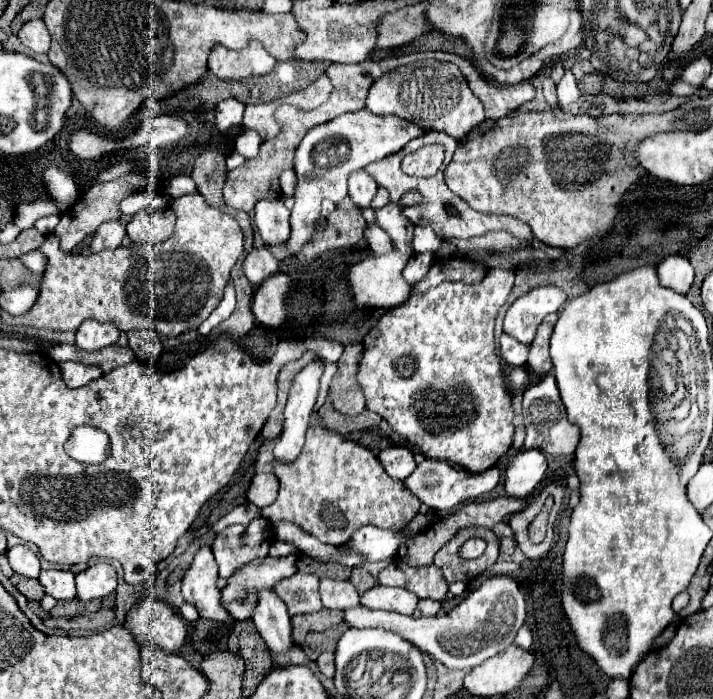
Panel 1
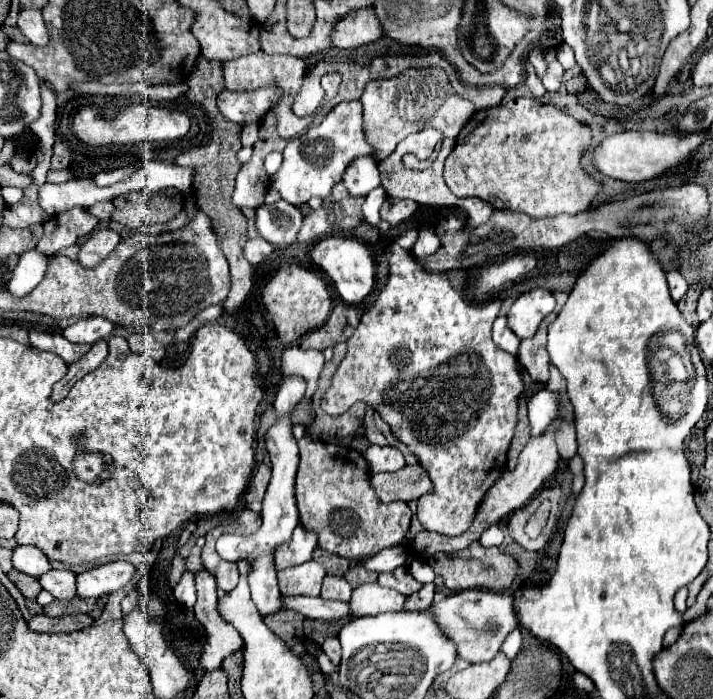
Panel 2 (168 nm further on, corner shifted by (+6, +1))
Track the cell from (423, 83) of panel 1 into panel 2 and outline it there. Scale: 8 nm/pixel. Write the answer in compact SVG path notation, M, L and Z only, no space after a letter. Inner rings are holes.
M442 67L406 69L394 79L374 79L366 85L360 103L364 107L364 131L370 145L376 149L376 161L382 161L388 153L392 153L394 145L398 145L406 135L426 127L440 129L444 137L456 137L470 115L476 111L474 103L454 93Z

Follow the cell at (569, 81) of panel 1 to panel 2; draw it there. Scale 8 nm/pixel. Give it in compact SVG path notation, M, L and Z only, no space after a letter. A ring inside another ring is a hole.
M546 49L546 51L544 51L544 57L546 57L546 61L548 61L548 71L546 71L546 75L542 77L542 83L544 83L544 87L546 87L550 93L554 93L554 91L558 91L558 89L562 87L564 69L562 69L562 65L560 65L558 59L556 59L556 51L554 51L554 49Z

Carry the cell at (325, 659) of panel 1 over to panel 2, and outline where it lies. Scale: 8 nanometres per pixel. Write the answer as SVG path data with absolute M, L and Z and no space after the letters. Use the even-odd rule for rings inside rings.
M336 637L326 639L326 641L322 643L322 651L330 657L330 661L332 661L334 665L338 665L338 663L340 663L340 643L338 643L338 639L336 639Z

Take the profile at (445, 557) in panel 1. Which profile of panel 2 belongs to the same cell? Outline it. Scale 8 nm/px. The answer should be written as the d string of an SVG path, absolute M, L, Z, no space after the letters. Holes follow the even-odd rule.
M474 541L470 547L466 547L462 551L438 553L436 557L438 557L438 561L428 561L428 563L434 569L434 573L444 579L444 585L452 591L464 591L464 589L472 589L472 587L486 587L486 589L492 589L492 591L506 591L506 589L510 589L512 579L514 579L516 569L518 569L516 561L510 555L500 553L500 549L496 549L496 547L484 549L480 545L480 541Z

